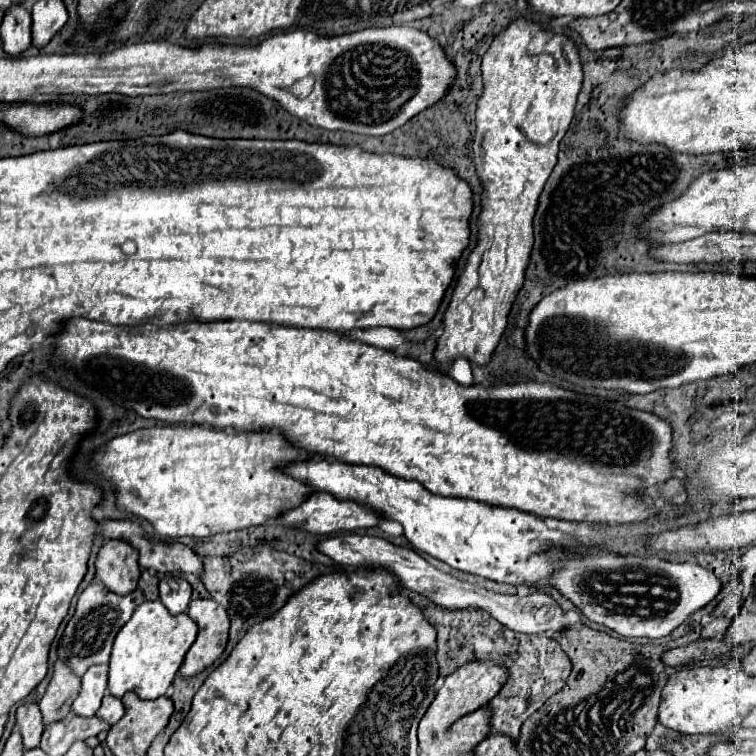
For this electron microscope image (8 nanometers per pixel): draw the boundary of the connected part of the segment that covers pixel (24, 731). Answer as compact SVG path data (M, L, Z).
M20 704L16 710L16 722L20 726L24 748L36 748L44 732L44 722L38 704Z

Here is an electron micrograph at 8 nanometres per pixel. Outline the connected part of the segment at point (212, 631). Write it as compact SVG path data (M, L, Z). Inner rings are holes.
M192 600L188 616L198 624L198 638L188 650L184 664L180 666L182 676L196 676L222 654L228 642L228 614L214 600Z

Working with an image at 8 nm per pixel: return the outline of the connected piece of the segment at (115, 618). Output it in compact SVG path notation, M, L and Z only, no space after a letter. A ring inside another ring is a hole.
M94 582L90 584L78 598L78 606L76 612L72 616L72 620L68 622L64 636L62 636L62 658L64 662L78 674L82 676L90 666L94 664L108 664L110 660L110 650L112 650L112 642L114 636L118 634L118 630L130 620L132 612L136 606L140 606L144 602L144 594L140 590L134 590L126 596L118 596L110 590L104 588L102 582Z

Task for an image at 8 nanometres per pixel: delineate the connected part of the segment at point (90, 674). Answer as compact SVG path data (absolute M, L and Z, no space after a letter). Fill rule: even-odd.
M94 666L82 676L82 692L72 704L74 714L78 716L94 716L100 708L102 696L106 694L106 682L108 682L108 666Z

